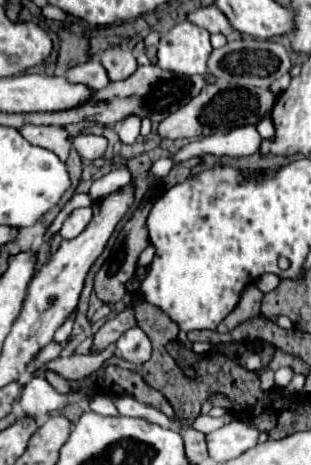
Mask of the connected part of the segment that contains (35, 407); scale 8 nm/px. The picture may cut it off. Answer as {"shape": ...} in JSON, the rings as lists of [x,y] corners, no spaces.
{"shape":[[[34,376],[22,390],[20,398],[22,416],[38,420],[50,412],[60,410],[62,406],[66,406],[66,398],[58,394],[44,378]]]}

